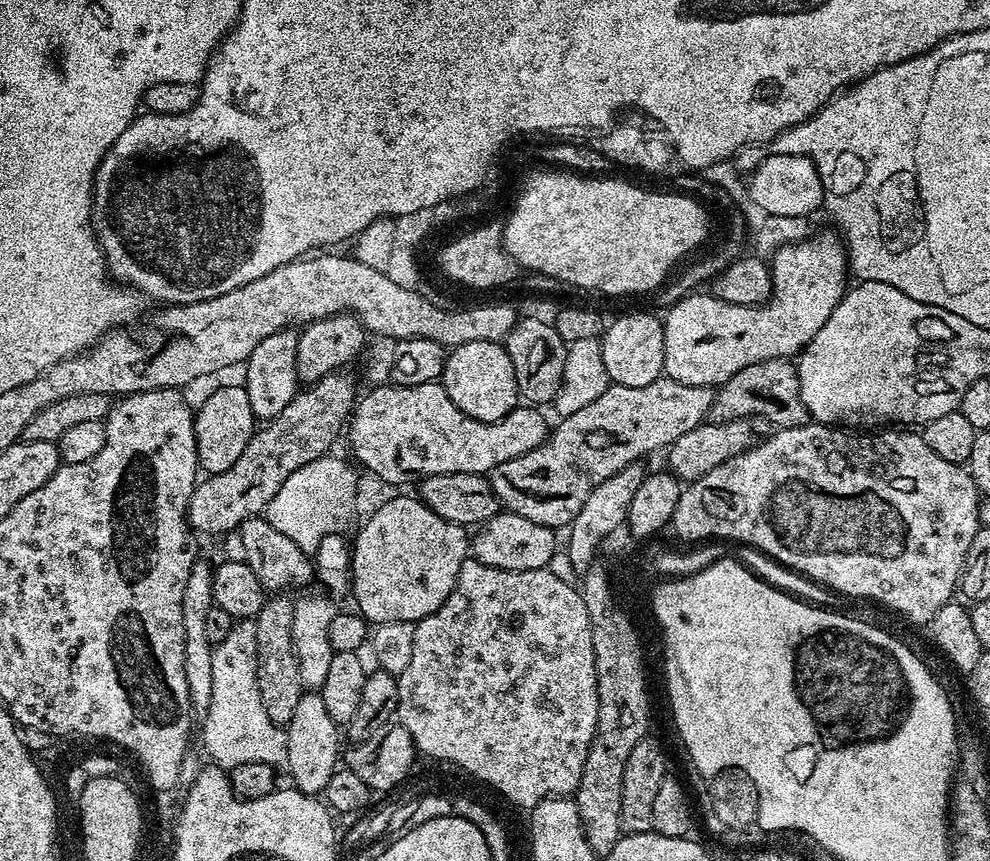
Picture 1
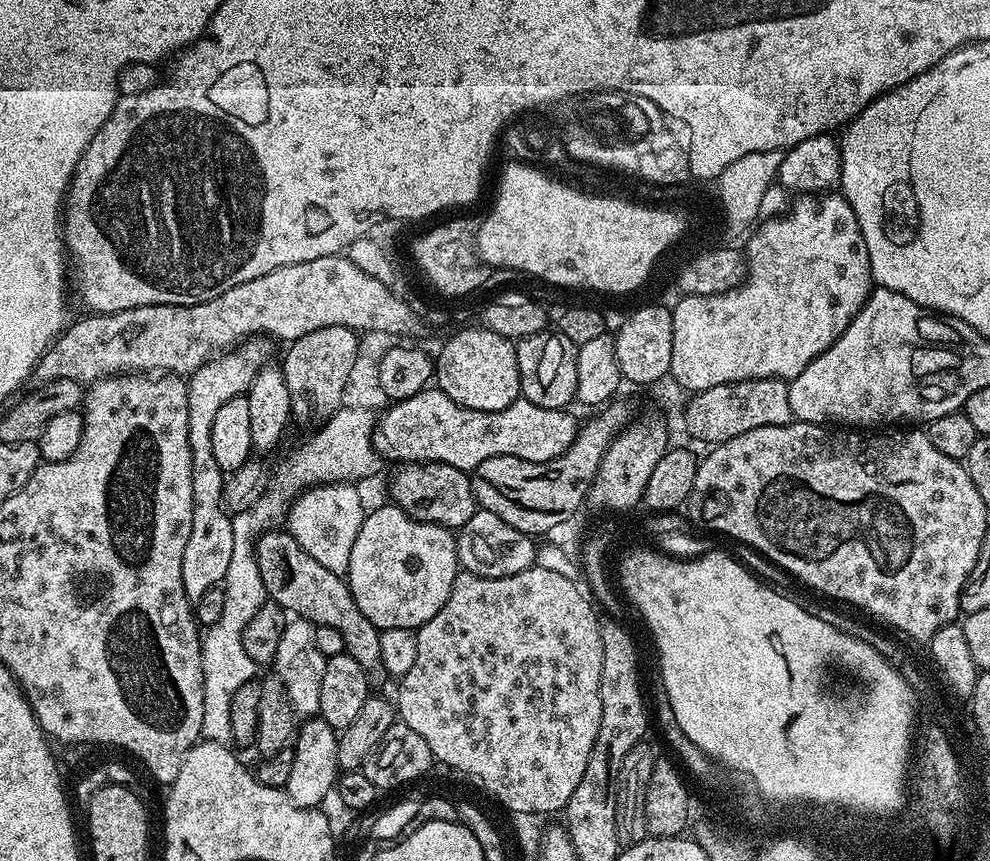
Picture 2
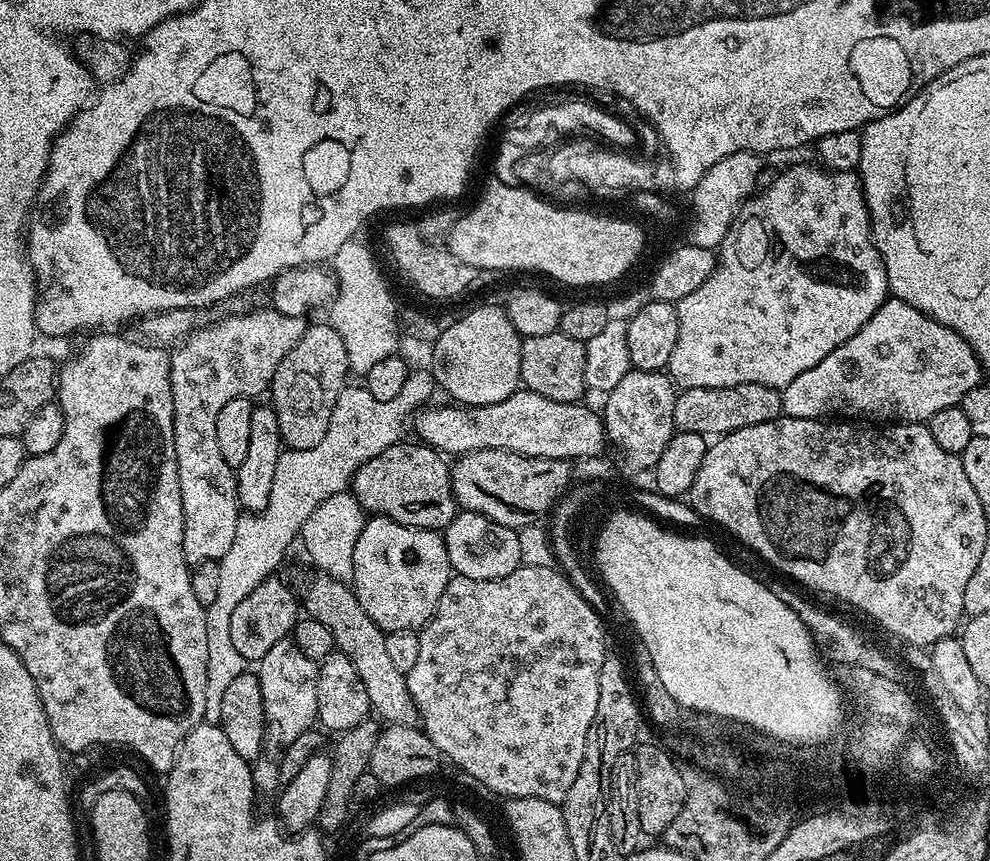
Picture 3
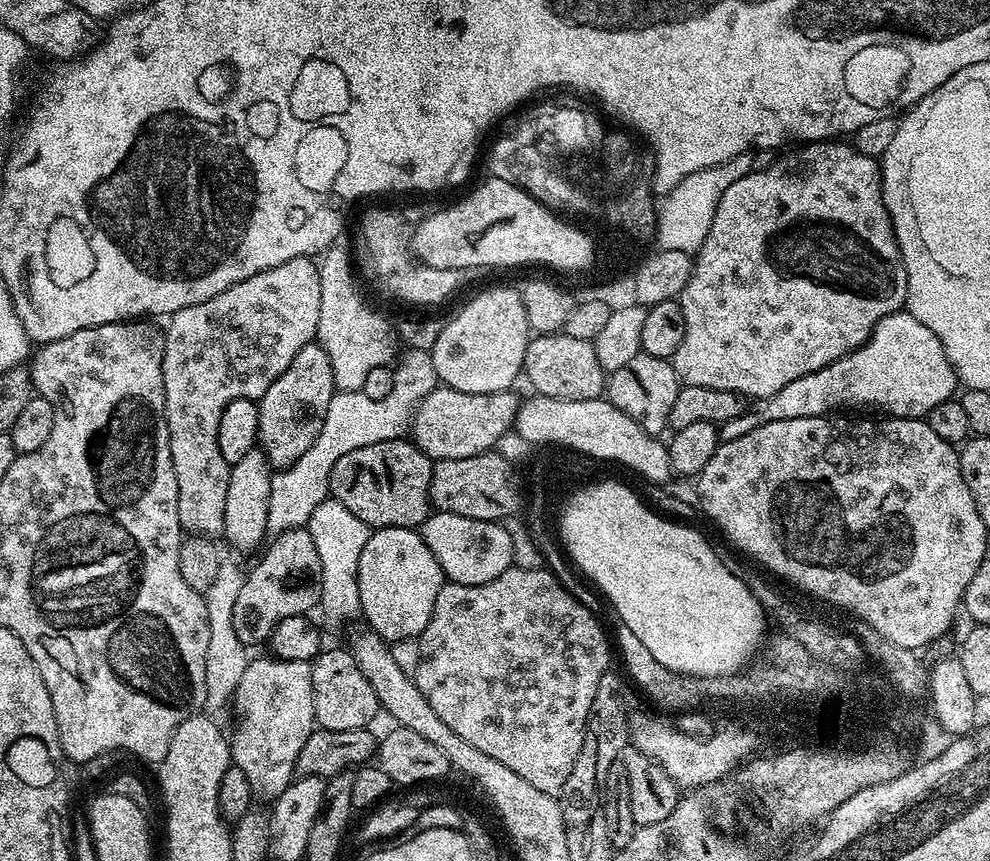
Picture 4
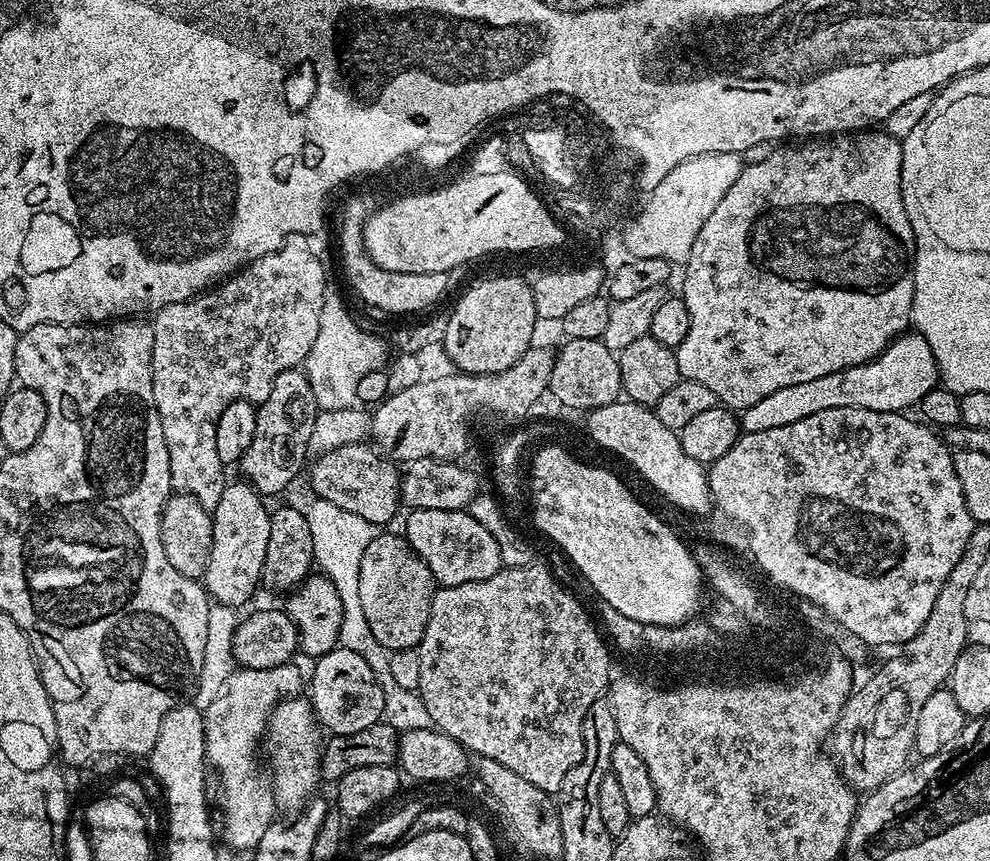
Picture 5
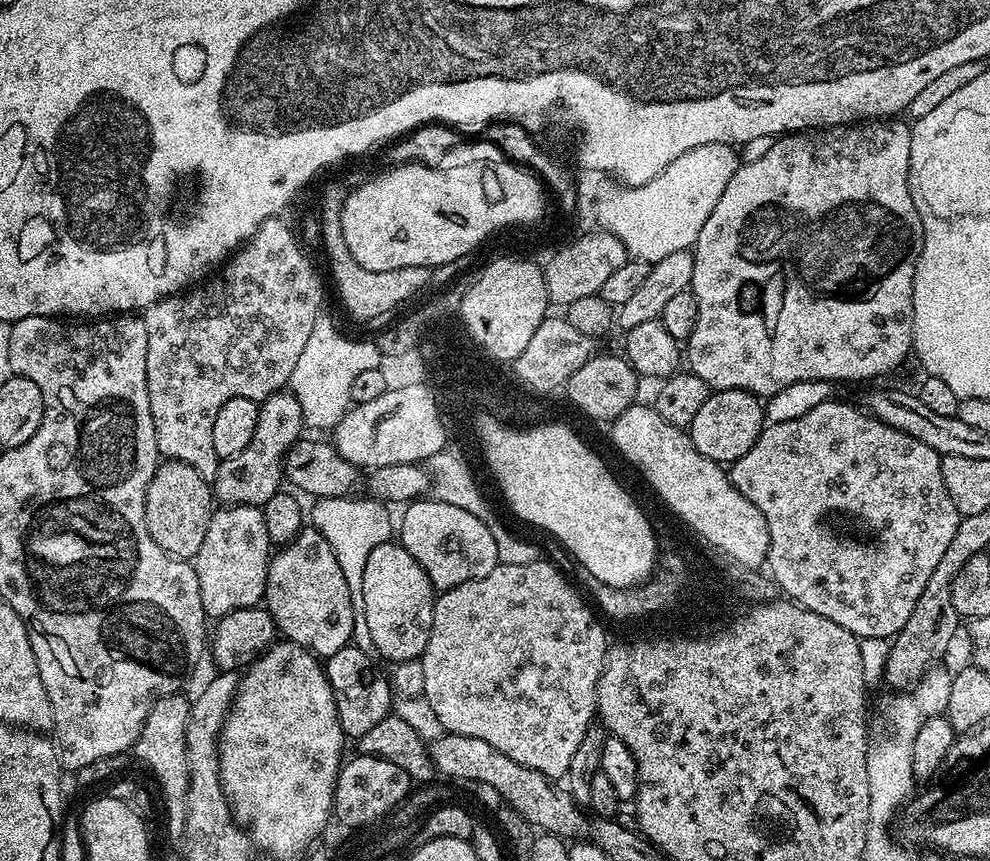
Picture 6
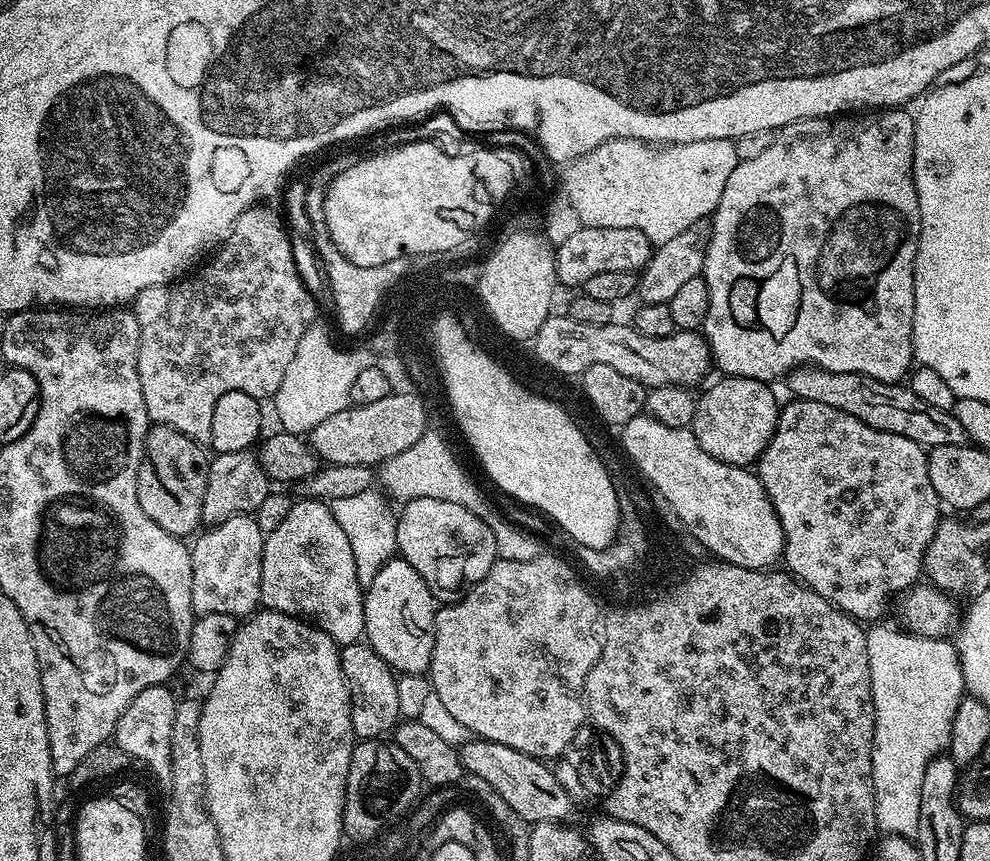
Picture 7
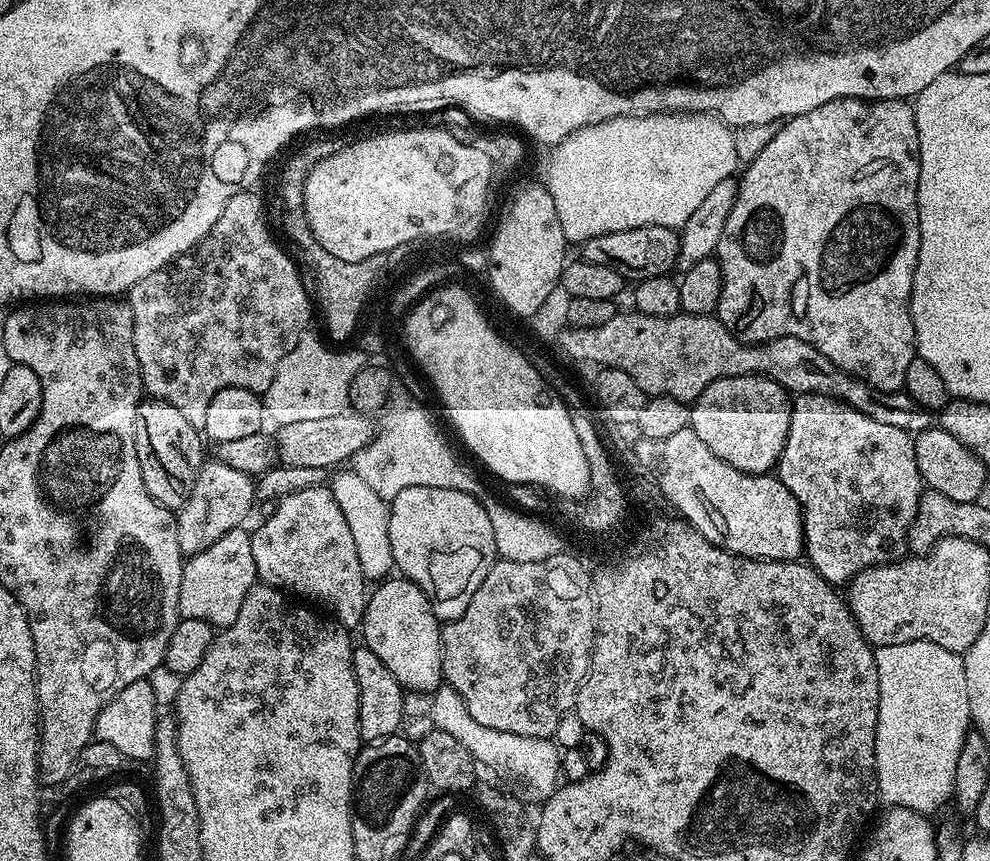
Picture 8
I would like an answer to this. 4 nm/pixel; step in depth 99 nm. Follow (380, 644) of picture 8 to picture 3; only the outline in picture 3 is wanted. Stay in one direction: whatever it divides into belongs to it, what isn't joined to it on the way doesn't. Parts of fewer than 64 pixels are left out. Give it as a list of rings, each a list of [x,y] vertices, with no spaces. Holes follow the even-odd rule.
[[[373,515],[365,519],[362,534],[358,534],[358,542],[354,542],[354,574],[350,584],[362,610],[366,610],[370,618],[374,618],[374,622],[384,633],[394,630],[415,632],[423,628],[435,614],[442,598],[442,590],[446,590],[453,575],[443,535],[431,528],[402,526],[385,516]]]

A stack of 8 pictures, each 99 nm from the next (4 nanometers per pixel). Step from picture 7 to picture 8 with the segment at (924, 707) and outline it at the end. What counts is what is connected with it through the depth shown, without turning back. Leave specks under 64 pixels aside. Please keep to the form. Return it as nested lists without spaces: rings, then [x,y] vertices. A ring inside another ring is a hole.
[[[915,640],[898,646],[882,646],[875,649],[878,666],[878,722],[876,723],[876,781],[880,791],[879,799],[893,808],[909,808],[921,814],[933,814],[940,804],[948,802],[954,790],[954,774],[958,770],[958,758],[962,758],[964,743],[973,727],[970,714],[970,698],[966,690],[966,666],[961,653],[951,652],[929,640]]]

